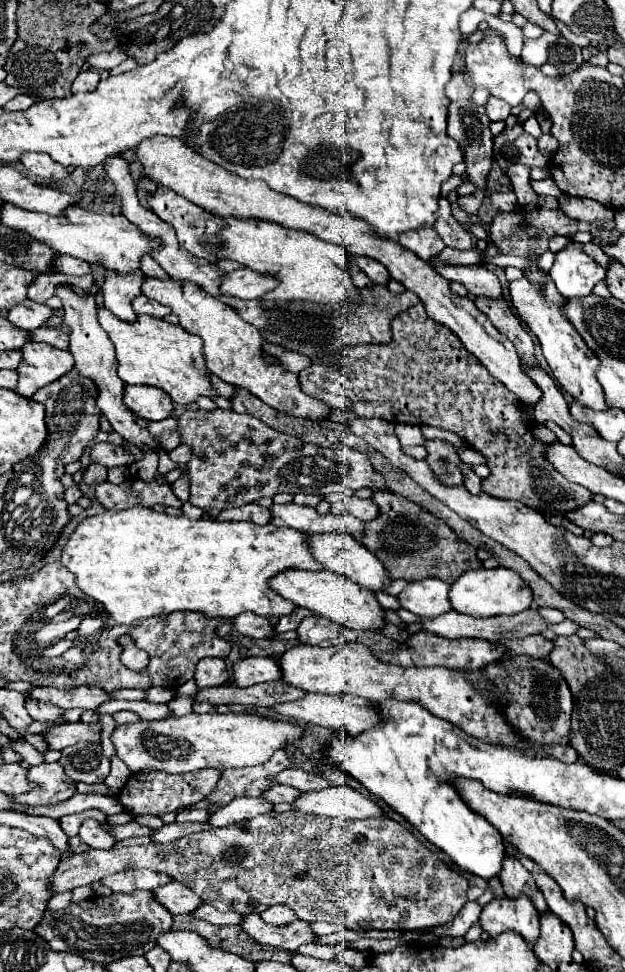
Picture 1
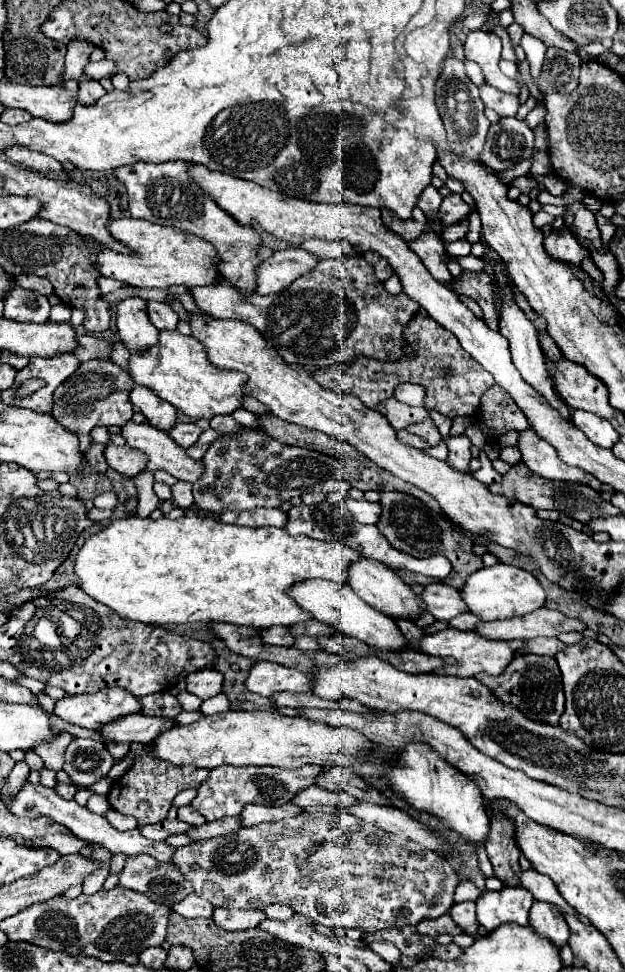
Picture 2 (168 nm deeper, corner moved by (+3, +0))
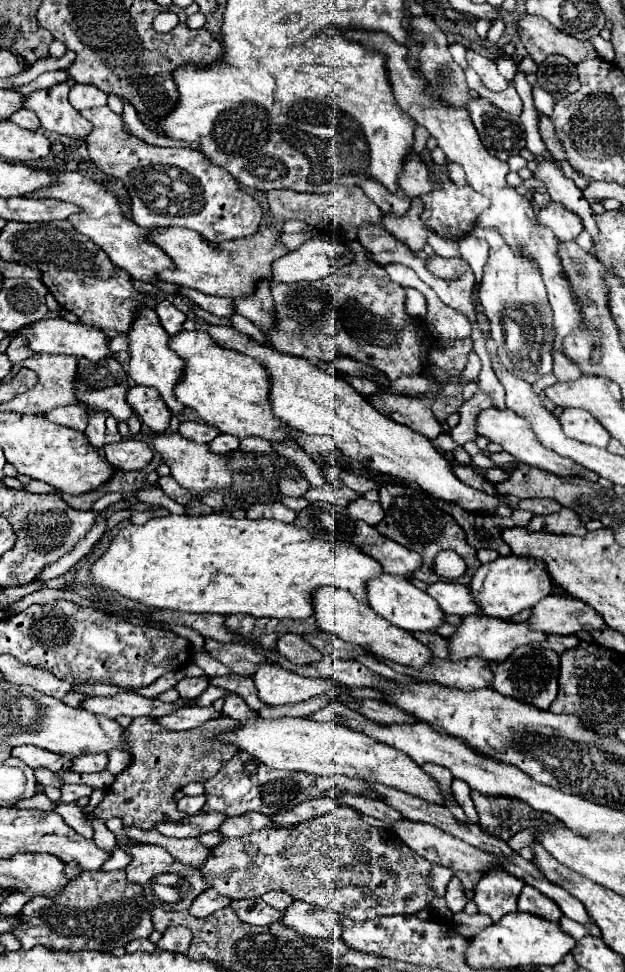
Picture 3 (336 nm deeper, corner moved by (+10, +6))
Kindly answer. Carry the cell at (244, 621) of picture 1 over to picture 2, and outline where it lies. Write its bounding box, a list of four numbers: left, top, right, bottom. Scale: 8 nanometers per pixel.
[259,626,293,646]

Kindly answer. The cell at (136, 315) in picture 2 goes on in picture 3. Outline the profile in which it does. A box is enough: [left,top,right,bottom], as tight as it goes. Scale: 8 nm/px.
[128,308,184,414]

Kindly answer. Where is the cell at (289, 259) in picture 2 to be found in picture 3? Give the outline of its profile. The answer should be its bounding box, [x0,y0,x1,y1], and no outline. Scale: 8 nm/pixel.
[272,238,354,282]

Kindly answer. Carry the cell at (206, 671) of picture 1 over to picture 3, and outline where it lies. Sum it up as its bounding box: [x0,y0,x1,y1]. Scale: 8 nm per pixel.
[176,678,208,700]

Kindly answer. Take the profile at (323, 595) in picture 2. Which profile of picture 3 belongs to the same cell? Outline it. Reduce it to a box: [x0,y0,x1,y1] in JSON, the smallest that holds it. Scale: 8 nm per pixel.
[314,586,434,670]

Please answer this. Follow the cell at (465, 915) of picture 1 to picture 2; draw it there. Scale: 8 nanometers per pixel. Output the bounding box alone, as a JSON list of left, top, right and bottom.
[449,902,479,936]

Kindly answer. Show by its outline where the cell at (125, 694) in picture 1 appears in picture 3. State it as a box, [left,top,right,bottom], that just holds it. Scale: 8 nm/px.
[196,686,228,706]

